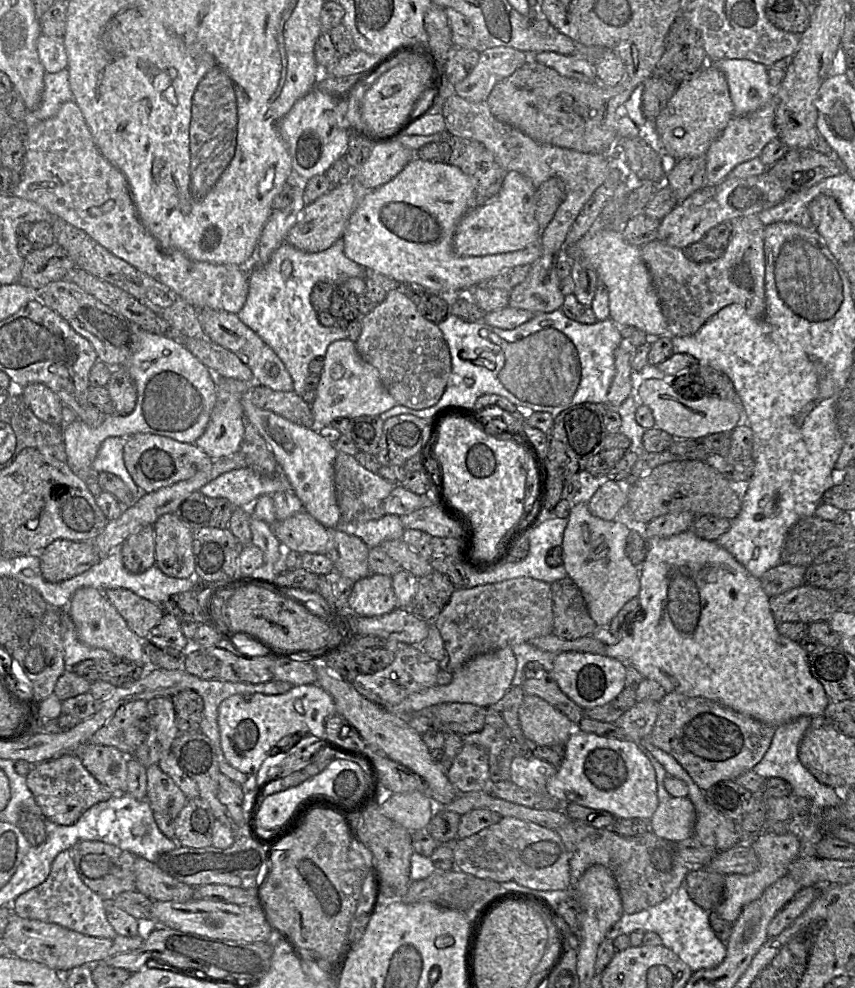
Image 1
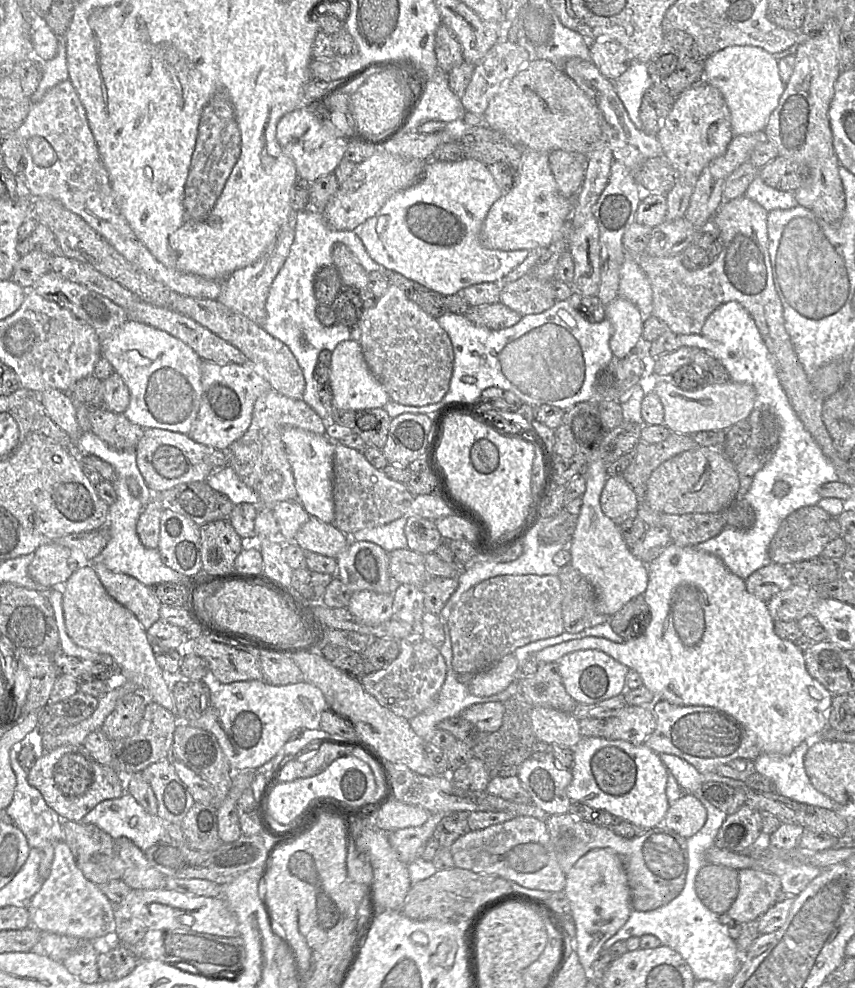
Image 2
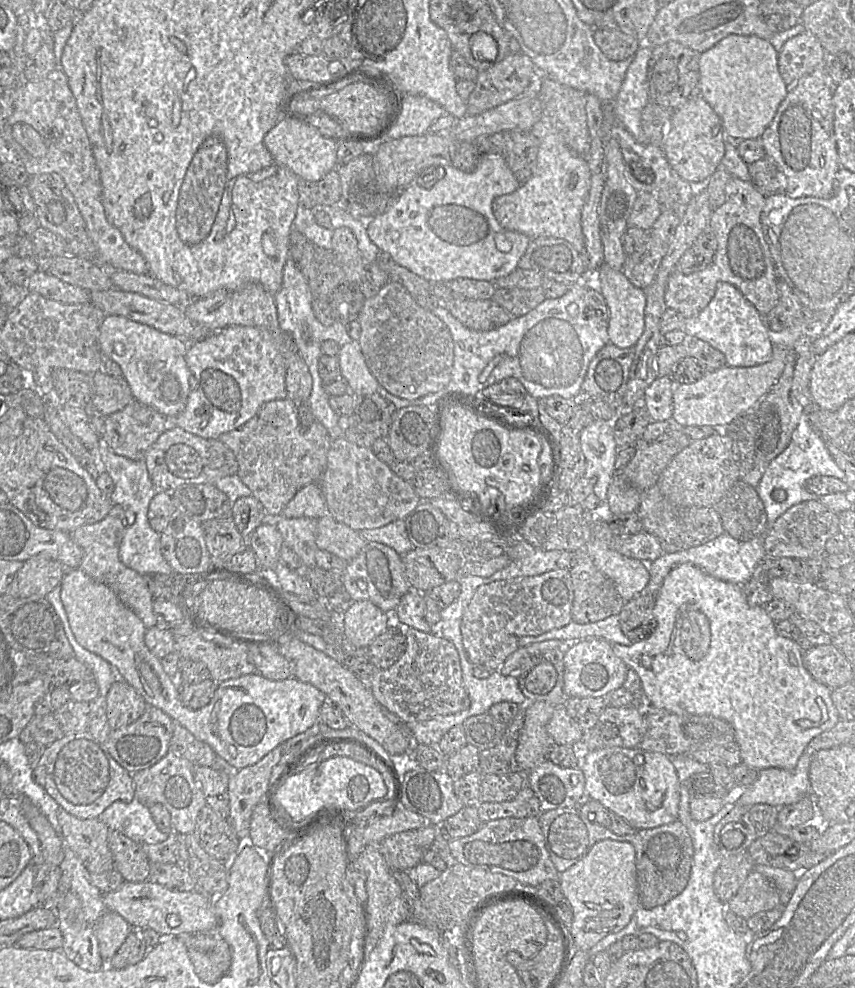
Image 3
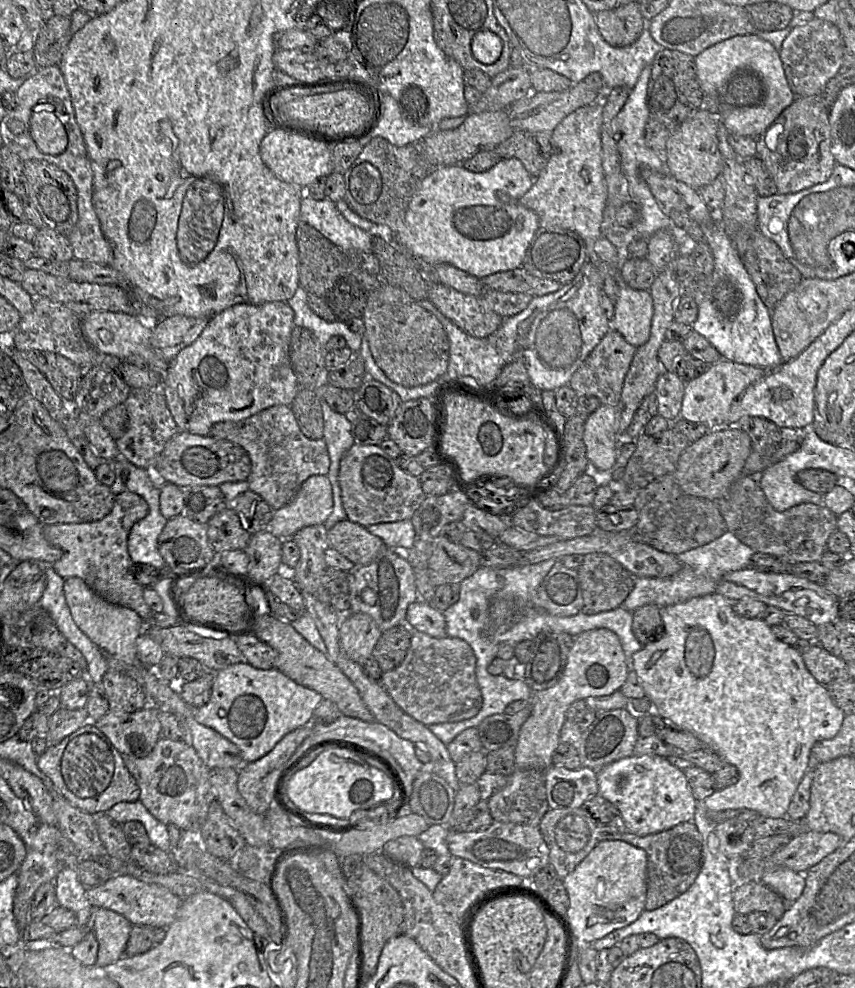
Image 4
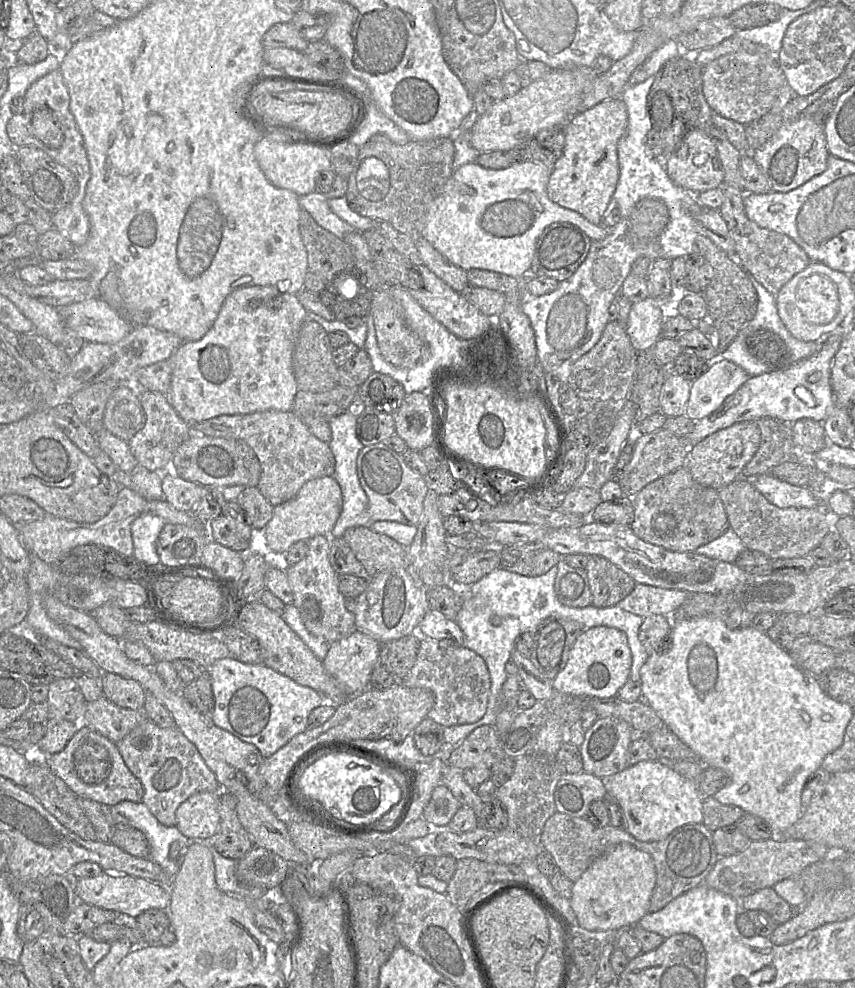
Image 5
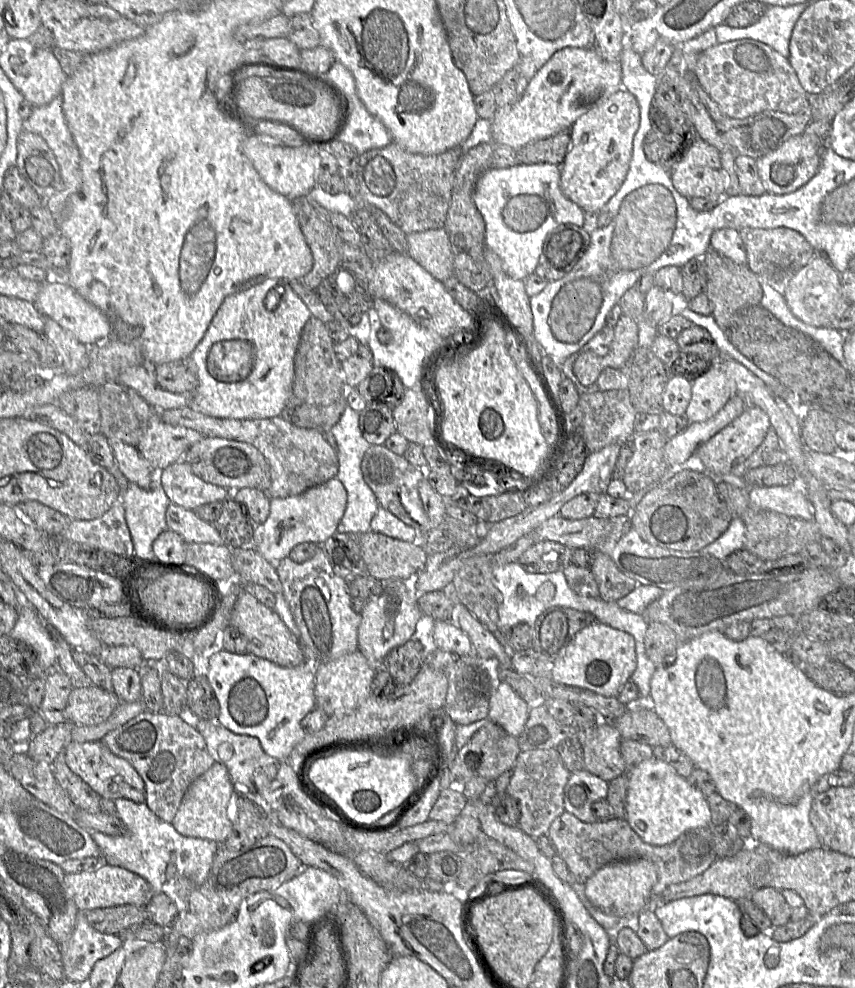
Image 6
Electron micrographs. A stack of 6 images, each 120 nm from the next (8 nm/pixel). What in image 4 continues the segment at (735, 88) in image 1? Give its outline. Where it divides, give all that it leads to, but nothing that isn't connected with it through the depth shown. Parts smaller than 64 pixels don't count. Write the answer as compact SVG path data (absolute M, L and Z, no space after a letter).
M755 34L736 35L712 45L695 56L695 67L701 89L706 97L719 97L723 88L738 72L750 71L760 78L763 85L763 97L758 104L748 107L736 107L729 111L723 111L721 115L718 115L729 134L756 138L796 98L785 76L779 52L770 42Z

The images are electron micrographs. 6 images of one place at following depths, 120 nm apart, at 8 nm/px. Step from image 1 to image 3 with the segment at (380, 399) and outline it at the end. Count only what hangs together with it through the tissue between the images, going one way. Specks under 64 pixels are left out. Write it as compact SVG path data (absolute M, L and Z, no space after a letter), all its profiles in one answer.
M358 340L341 346L337 358L339 371L355 396L378 392L379 386L383 388L368 369Z

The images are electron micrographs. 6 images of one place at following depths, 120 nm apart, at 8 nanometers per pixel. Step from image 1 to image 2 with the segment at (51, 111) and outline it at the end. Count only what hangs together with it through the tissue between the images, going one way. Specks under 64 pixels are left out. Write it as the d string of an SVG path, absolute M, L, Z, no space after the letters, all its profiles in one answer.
M65 36L58 39L59 46L55 57L41 62L42 78L35 92L29 97L31 105L39 102L51 88L69 78Z

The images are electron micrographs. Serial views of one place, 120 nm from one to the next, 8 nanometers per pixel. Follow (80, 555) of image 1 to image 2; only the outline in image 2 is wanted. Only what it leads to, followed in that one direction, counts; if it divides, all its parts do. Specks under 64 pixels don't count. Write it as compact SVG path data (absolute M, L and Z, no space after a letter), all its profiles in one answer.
M55 542L41 545L33 554L28 575L43 587L61 588L77 569L71 550Z

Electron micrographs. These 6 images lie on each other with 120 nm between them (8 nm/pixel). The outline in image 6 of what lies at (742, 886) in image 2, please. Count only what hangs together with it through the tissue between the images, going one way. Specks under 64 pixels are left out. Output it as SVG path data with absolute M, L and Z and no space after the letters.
M773 887L756 889L750 896L753 903L761 908L772 922L773 928L791 921L792 908L781 891Z

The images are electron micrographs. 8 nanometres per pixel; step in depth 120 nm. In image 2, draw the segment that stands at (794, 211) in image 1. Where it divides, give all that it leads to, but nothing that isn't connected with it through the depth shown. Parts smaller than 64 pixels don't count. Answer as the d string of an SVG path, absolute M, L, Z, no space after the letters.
M757 176L748 186L745 195L760 204L766 211L791 209L798 206L795 191L782 191L766 185Z

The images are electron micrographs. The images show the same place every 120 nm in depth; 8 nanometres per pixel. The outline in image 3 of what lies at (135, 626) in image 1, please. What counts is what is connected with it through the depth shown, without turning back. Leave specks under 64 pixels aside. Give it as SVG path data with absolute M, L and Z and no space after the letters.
M113 505L101 521L83 525L70 533L74 543L83 550L83 560L78 567L92 579L111 588L119 600L130 608L143 622L146 629L157 625L153 611L154 599L146 583L146 577L126 567L119 558L119 547L128 523L122 506Z

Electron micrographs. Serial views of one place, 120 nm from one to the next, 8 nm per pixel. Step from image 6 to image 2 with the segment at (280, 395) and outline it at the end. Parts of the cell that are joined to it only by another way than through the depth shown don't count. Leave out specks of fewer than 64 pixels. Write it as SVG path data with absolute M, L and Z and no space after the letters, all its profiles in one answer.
M202 362L202 399L200 409L195 422L191 428L190 436L195 442L218 449L227 451L228 447L240 439L249 428L252 420L252 413L255 401L264 392L271 390L268 381L258 375L251 364L227 364L224 366L215 363Z

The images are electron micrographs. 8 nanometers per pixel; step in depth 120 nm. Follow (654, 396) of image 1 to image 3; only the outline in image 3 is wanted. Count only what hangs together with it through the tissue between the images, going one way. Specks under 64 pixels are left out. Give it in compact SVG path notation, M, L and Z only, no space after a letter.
M802 306L802 317L796 320L794 326L782 331L768 332L773 343L773 356L767 363L753 367L725 365L713 372L705 373L694 383L675 384L671 425L679 428L713 426L715 431L722 431L738 416L752 410L765 396L782 374L789 357L789 349L794 349L794 343L802 336L809 336L811 340L815 340L826 328L834 313L835 310L809 313Z

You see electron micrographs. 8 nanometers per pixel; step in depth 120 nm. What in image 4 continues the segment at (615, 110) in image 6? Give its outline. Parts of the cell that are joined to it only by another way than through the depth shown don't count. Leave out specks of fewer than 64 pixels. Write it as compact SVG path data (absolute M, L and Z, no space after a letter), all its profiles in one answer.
M603 103L577 109L552 131L553 152L546 168L520 203L534 211L540 227L559 227L576 232L585 242L587 260L598 262L595 243L602 236L601 223L607 200L602 169L601 125Z

